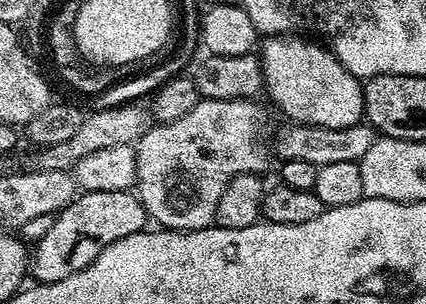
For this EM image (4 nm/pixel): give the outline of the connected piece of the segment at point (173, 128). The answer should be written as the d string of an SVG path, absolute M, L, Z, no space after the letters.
M201 98L196 108L177 121L156 123L134 145L137 177L135 192L144 205L147 216L163 230L199 231L214 223L216 206L232 177L242 174L261 174L268 161L262 143L268 123L265 109L255 100Z

